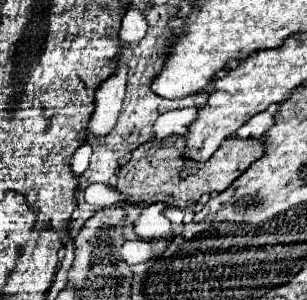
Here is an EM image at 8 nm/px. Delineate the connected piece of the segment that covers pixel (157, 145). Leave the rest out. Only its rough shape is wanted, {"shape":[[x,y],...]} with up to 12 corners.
{"shape":[[184,137],[132,151],[116,189],[132,205],[184,209],[220,193],[264,155],[260,139],[224,139],[204,163]]}

